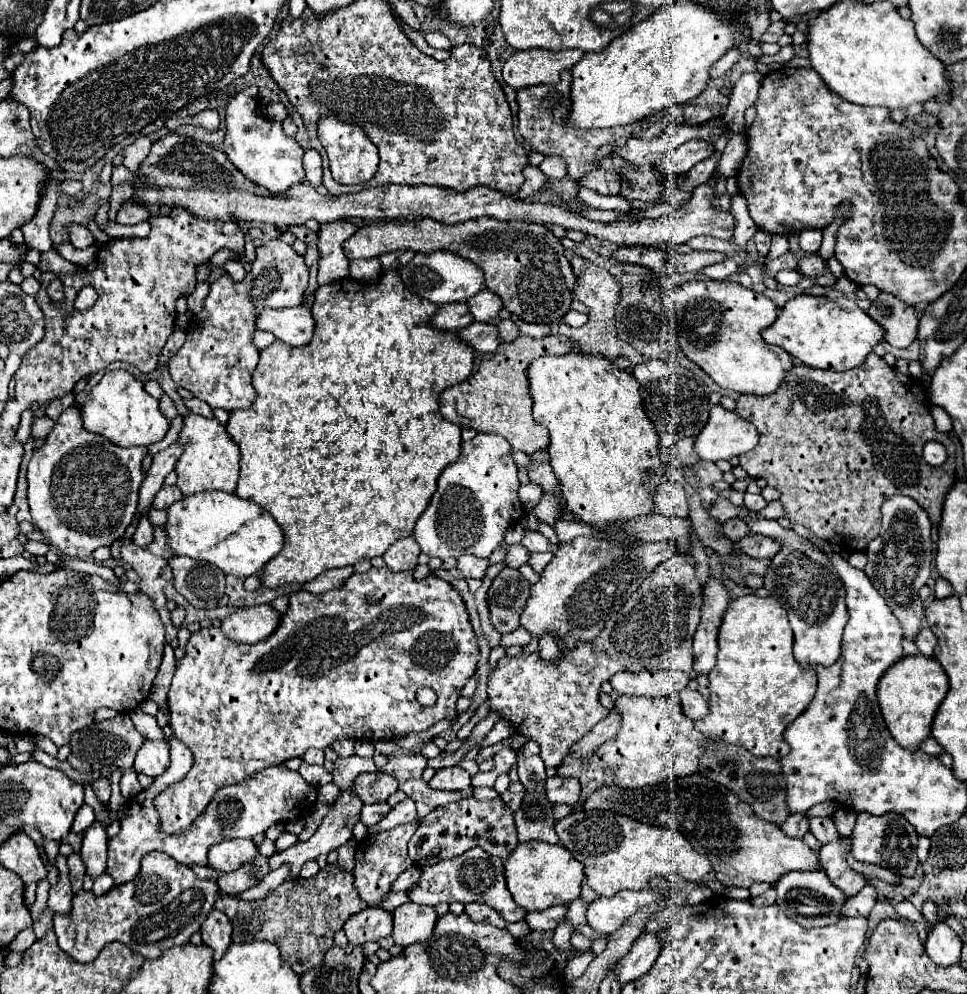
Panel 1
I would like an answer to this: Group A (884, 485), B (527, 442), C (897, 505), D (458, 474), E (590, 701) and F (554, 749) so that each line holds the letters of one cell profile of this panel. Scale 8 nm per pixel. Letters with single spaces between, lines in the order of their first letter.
A
B
C
D
E F

